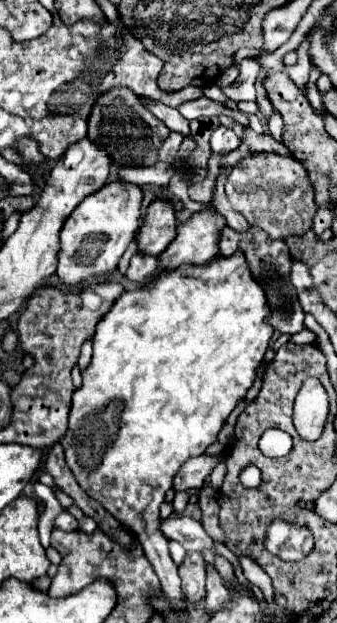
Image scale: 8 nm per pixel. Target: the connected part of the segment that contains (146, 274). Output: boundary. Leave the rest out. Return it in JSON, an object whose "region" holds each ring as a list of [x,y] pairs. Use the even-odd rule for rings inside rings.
{"region":[[[135,254],[135,256],[131,258],[131,266],[129,266],[129,270],[127,270],[127,278],[129,278],[131,282],[141,284],[141,282],[149,280],[149,278],[155,274],[155,270],[157,270],[157,258],[155,258],[155,256]]]}

